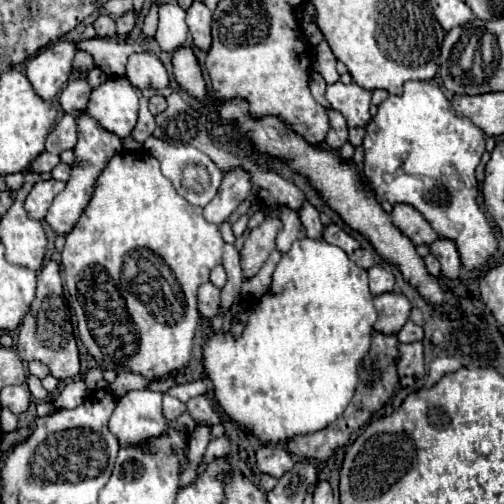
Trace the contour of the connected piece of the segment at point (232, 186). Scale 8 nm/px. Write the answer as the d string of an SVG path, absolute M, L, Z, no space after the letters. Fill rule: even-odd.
M228 172L222 178L218 194L204 208L204 218L212 224L222 224L250 194L252 182L248 180L248 172Z

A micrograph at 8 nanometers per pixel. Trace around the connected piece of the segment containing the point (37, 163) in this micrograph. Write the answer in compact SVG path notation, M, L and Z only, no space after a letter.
M42 152L42 154L36 156L34 162L24 170L24 174L30 174L30 172L36 172L36 174L50 174L56 164L60 164L60 158L58 158L58 156L48 154L48 152Z

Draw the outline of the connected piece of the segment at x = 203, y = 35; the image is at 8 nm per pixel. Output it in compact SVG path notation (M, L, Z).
M194 2L186 10L186 24L190 28L190 34L194 38L194 44L200 50L208 50L212 36L210 36L210 24L212 24L212 12L204 6L204 2Z

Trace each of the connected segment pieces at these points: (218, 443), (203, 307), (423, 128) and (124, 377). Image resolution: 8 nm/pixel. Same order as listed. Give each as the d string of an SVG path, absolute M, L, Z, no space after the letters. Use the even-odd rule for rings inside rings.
M222 434L222 436L218 436L218 438L212 438L212 442L210 442L210 444L208 444L208 448L206 448L204 460L200 462L198 472L200 472L200 470L204 470L204 468L206 468L206 464L208 464L208 462L212 462L216 456L226 456L228 452L230 452L230 438L228 438L226 434Z
M206 282L200 286L198 292L198 310L204 318L214 318L220 308L220 288L216 288L212 282Z
M406 82L404 84L404 92L400 96L388 96L380 106L378 106L378 112L370 118L370 122L366 124L366 136L364 136L364 142L362 142L362 148L364 148L364 176L368 178L368 182L374 186L374 192L376 192L376 198L378 200L392 200L392 204L412 204L416 210L424 212L424 216L428 216L428 222L432 224L432 228L436 228L438 236L444 236L444 238L450 238L450 240L456 240L458 248L460 248L460 258L462 258L462 264L472 270L472 268L478 268L482 266L498 248L498 240L494 236L494 230L492 230L492 224L490 220L484 216L484 212L480 210L478 202L476 202L476 196L478 196L478 182L476 182L476 176L474 176L474 170L476 166L480 164L480 156L484 154L484 132L480 128L476 128L468 118L460 118L454 114L452 106L450 106L450 98L444 96L442 88L438 88L436 84L432 82Z
M122 372L122 374L118 374L118 378L108 386L108 390L110 390L116 398L120 398L124 392L128 392L128 390L144 390L144 388L148 388L148 384L150 384L150 380L144 378L142 374Z

